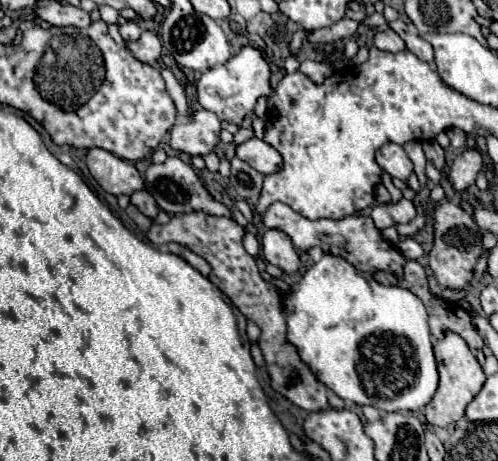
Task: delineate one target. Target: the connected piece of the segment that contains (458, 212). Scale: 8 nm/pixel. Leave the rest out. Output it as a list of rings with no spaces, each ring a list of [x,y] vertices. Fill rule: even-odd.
[[[445,202],[435,208],[435,244],[429,252],[429,266],[441,288],[461,290],[471,282],[471,270],[481,254],[481,232],[471,214],[463,208]]]

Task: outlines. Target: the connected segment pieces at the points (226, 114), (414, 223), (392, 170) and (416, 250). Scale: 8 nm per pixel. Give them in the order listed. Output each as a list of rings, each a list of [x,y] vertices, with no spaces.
[[[245,46],[237,56],[233,56],[231,60],[227,60],[221,66],[215,66],[211,70],[207,70],[199,80],[197,80],[197,98],[199,104],[205,110],[215,112],[221,120],[229,120],[233,124],[241,124],[241,120],[253,112],[255,102],[261,96],[269,96],[271,94],[271,68],[267,64],[267,60],[263,58],[261,50],[253,48],[253,46]]]
[[[418,206],[416,208],[416,217],[408,224],[396,224],[395,227],[401,236],[413,236],[417,231],[425,226],[426,220],[424,216],[424,210]]]
[[[399,144],[381,146],[375,154],[375,160],[385,172],[389,172],[393,178],[399,178],[403,182],[413,172],[413,162],[409,160],[409,156],[405,154],[405,150]]]
[[[405,240],[405,242],[399,242],[397,248],[403,252],[403,256],[407,260],[419,260],[423,256],[423,248],[415,242],[415,240]]]

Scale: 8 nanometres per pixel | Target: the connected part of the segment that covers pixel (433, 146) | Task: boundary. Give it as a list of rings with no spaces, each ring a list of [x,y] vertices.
[[[429,140],[429,142],[423,142],[423,150],[425,150],[425,156],[427,160],[431,160],[435,164],[435,168],[439,172],[443,172],[445,168],[445,154],[443,154],[443,148],[435,142],[435,140]]]

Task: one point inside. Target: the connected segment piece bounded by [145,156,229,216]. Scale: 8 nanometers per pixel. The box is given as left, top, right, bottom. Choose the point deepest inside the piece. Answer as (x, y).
(176, 188)

